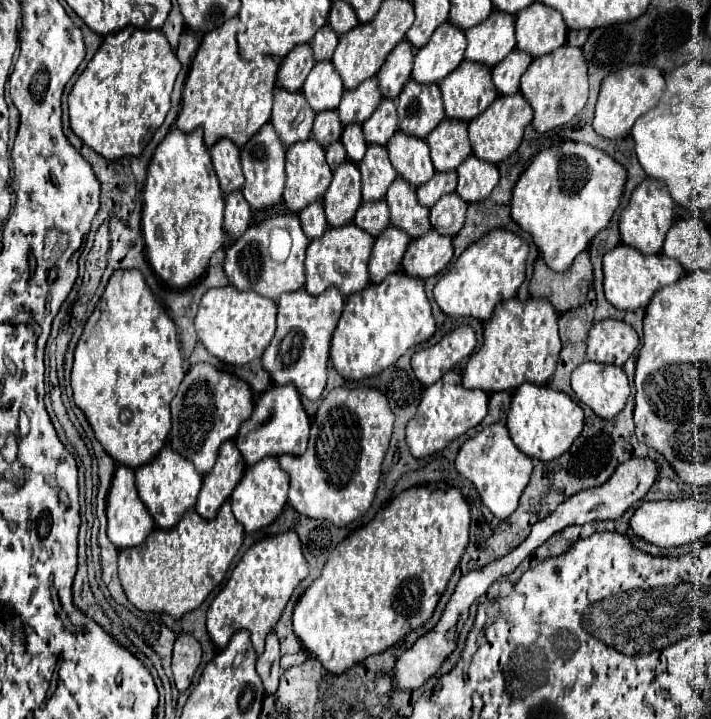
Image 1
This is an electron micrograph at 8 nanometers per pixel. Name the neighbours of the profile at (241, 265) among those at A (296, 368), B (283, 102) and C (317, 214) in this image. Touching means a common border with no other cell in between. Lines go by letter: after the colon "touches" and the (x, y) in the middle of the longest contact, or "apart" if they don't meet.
A: touches (288, 291)
B: apart
C: touches (302, 228)

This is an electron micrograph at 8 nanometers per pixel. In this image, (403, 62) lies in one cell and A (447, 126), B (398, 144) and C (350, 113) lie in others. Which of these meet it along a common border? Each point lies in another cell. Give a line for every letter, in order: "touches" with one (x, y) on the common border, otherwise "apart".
A: apart
B: apart
C: touches (379, 87)

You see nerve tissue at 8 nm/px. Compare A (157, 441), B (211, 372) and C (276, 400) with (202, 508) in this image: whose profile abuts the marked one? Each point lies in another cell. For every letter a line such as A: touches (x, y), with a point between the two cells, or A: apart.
A: apart
B: touches (217, 454)
C: touches (240, 452)

